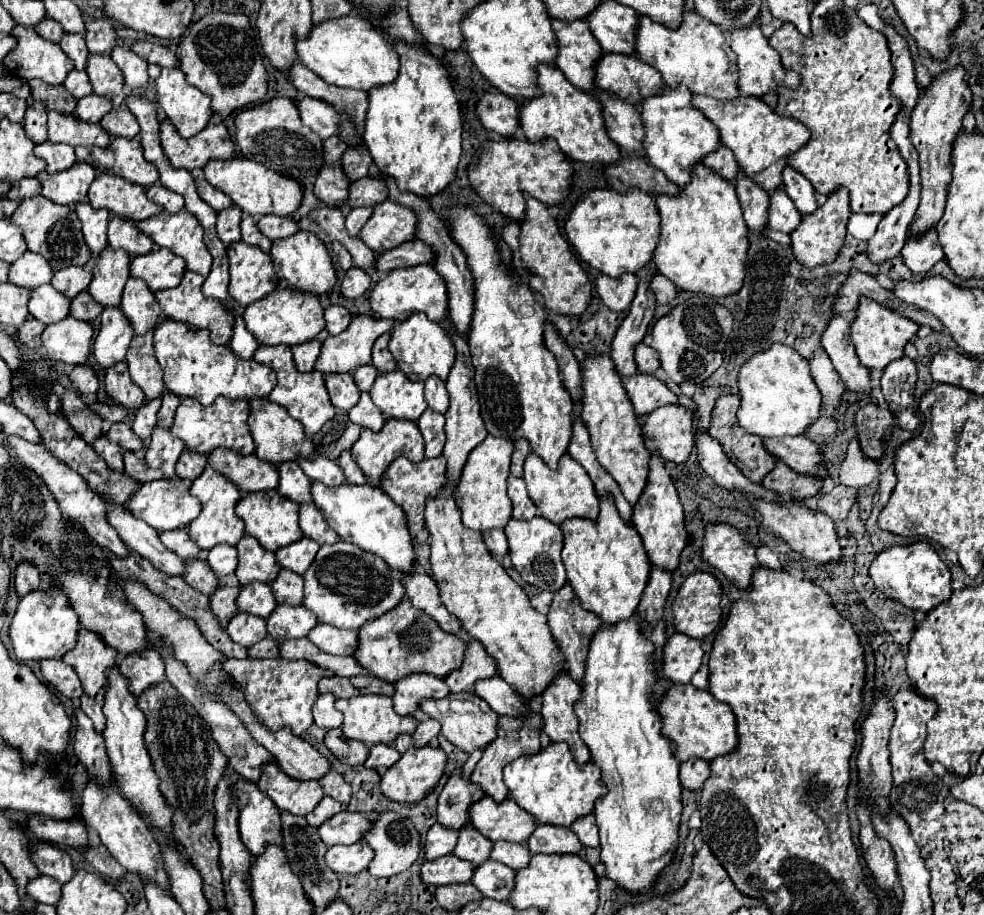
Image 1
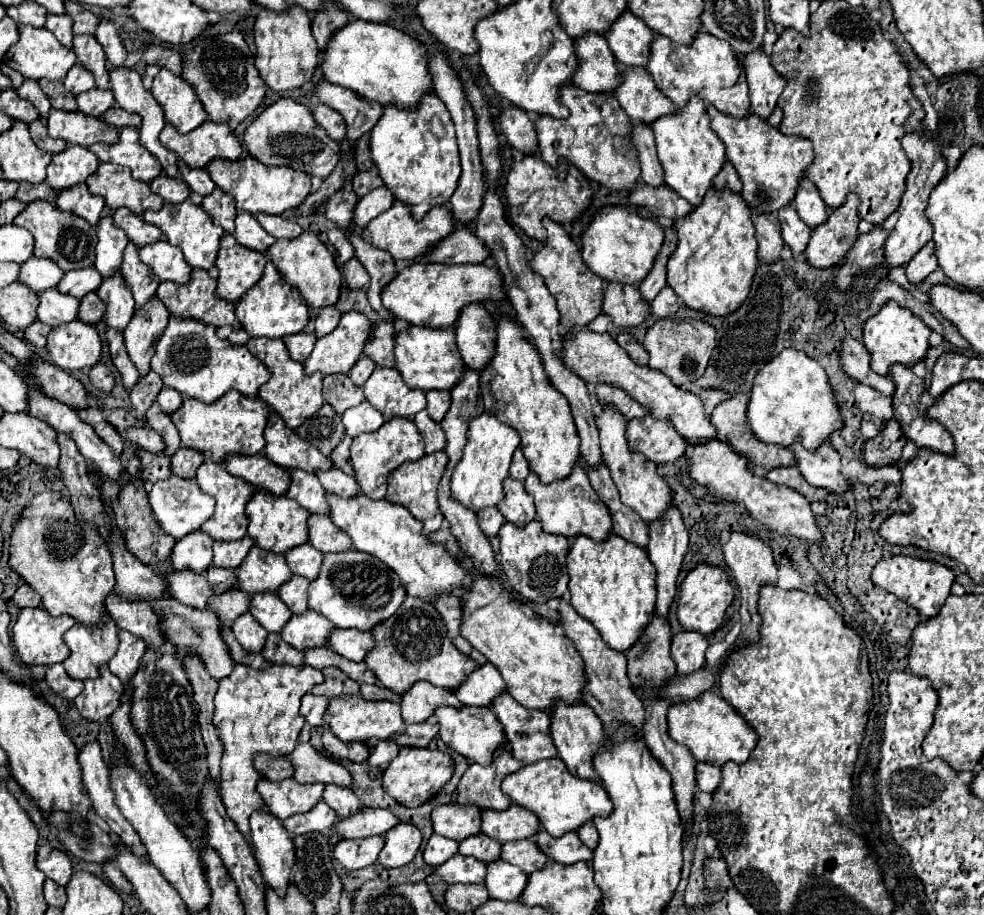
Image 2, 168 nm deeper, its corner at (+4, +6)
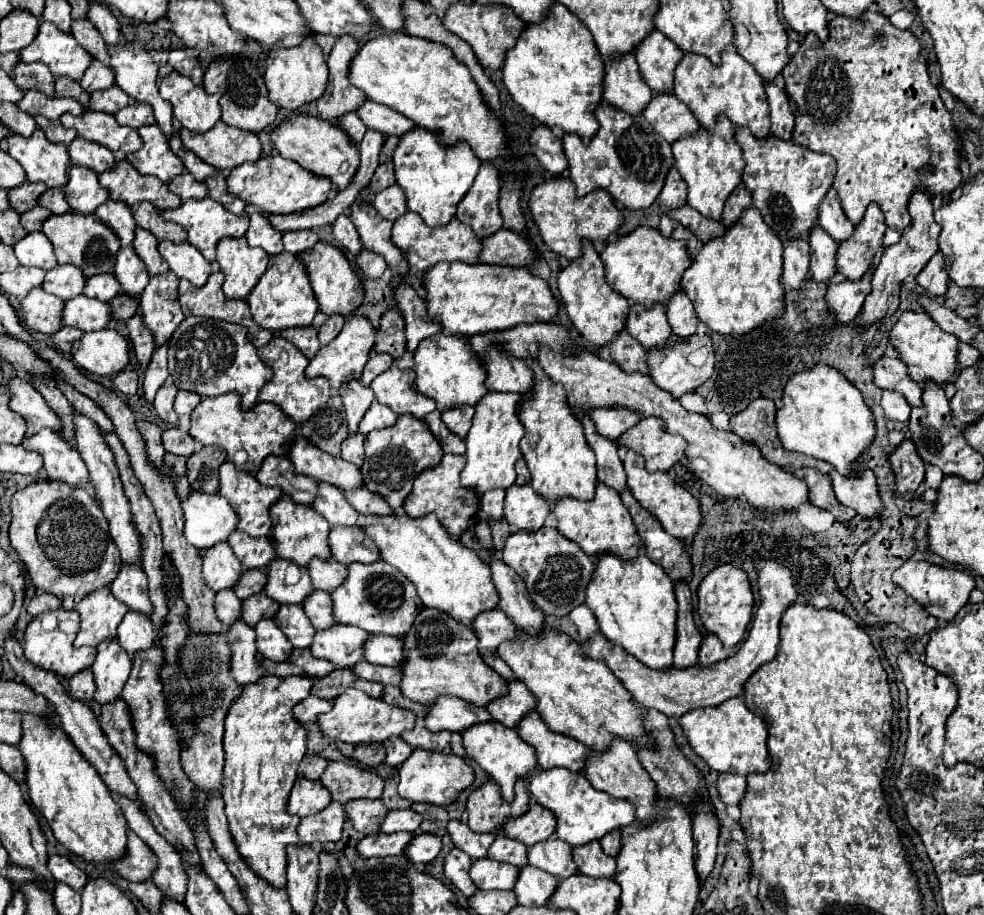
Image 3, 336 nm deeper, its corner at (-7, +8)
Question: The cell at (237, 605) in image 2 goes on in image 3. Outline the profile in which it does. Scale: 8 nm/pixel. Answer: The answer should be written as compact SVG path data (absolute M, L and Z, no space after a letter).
M264 592L252 594L250 598L242 600L242 620L248 626L256 626L262 618L274 618L278 608L280 604L272 602L272 598L268 598Z

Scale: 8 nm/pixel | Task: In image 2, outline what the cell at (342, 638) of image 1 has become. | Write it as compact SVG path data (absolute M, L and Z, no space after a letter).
M333 628L329 634L329 648L349 660L361 662L369 648L373 648L371 632L357 632L351 628Z

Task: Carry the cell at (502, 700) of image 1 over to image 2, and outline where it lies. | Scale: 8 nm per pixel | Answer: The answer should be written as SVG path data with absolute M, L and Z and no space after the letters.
M501 692L493 704L491 710L497 714L503 732L507 736L507 742L511 746L511 752L525 764L555 756L557 750L553 748L553 740L549 740L549 714L545 710L529 710L525 706L521 706L517 700L513 700L507 692Z

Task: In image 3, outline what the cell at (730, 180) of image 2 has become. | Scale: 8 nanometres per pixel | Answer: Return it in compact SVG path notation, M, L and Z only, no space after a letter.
M740 184L740 186L730 194L730 198L728 198L726 206L724 206L724 214L722 214L724 226L736 224L736 222L740 220L742 212L744 212L746 208L750 208L750 206L752 206L752 198L750 198L748 190L744 190L744 184Z

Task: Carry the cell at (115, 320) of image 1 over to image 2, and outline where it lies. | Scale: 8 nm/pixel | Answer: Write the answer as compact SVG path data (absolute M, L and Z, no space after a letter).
M121 274L113 276L113 280L103 280L97 294L107 304L103 316L107 330L123 332L125 326L131 322L135 308L133 308L133 296L129 296L129 292L125 292L125 284L121 284Z

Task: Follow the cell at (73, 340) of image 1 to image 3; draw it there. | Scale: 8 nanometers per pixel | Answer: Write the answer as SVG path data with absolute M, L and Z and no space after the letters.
M98 330L84 334L72 348L76 366L94 376L110 376L122 372L130 362L128 340L116 330Z

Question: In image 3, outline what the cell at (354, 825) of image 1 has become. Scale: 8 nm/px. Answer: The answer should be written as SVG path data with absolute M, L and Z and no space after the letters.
M390 810L382 822L382 832L416 832L422 824L422 816L414 810Z

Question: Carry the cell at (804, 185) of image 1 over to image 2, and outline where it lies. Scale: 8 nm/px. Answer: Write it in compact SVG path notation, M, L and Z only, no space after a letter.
M807 178L799 180L799 188L797 188L797 194L795 194L793 206L795 206L797 214L799 214L799 218L809 228L815 228L817 224L821 224L821 222L827 220L827 206L821 200L817 188Z

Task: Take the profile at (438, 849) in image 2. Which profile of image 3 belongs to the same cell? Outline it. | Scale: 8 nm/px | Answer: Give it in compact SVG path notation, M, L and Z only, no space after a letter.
M456 848L450 850L450 854L448 854L446 862L444 862L444 874L446 874L446 878L448 878L466 898L474 896L476 890L478 890L478 888L474 886L470 874L468 874L468 872L470 872L470 866L472 866L472 860L470 860L462 850L456 850Z

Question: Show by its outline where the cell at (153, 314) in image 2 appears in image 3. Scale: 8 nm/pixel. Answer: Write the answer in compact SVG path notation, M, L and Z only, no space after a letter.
M172 272L158 274L150 278L142 292L140 310L144 324L154 332L156 346L168 342L178 324L184 320L178 302L178 282L178 276Z

